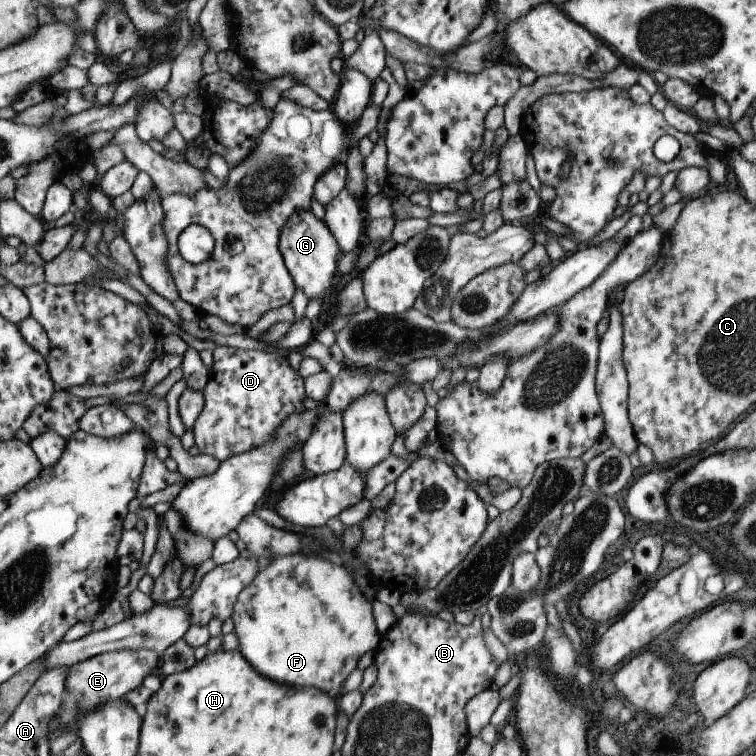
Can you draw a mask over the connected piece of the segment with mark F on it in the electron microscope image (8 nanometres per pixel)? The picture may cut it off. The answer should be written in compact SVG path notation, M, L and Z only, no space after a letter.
M299 551L269 560L267 566L237 595L230 619L238 638L237 649L252 669L279 684L303 688L313 686L329 696L340 694L341 685L359 657L365 652L373 652L381 635L375 629L371 601L365 599L355 585L351 570L323 556L304 555Z

